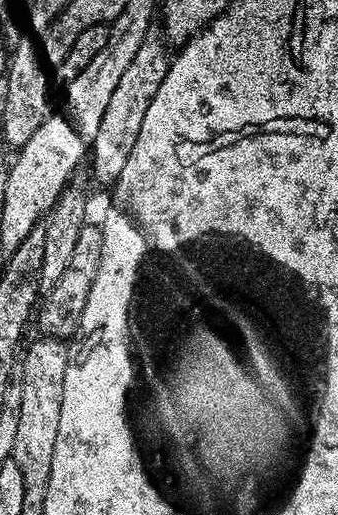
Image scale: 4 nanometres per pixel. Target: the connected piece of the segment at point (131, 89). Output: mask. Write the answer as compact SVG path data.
M150 30L143 38L143 44L139 47L135 58L127 66L107 112L99 125L99 132L95 136L91 149L91 160L93 158L93 176L101 184L116 185L117 179L123 174L123 166L127 166L127 158L131 158L135 150L135 142L139 138L139 130L143 130L143 118L163 82L167 78L167 70L171 63L171 52L165 49L167 40L160 31Z

